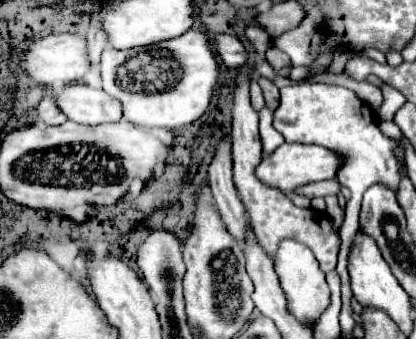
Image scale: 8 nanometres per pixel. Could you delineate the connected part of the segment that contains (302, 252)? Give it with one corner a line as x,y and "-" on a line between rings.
286,239
286,241
280,243
280,247
276,251
274,269
276,269
278,277
280,277
280,285
282,285
284,293
286,293
290,313
296,315
296,319
300,319
302,323
306,323
306,319
318,321
320,315
324,313
324,309
330,303
330,289
328,289
328,283
326,283
326,275
320,269
318,261
314,259
312,251
306,245
298,243
298,241

